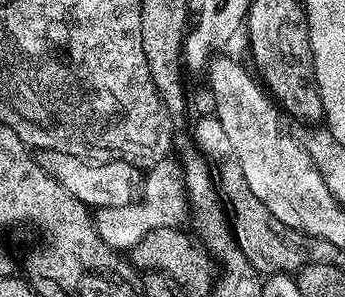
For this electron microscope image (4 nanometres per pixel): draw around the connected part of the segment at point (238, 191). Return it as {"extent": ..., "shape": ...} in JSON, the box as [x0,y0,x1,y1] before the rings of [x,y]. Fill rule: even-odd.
{"extent":[193,113,317,276],"shape":[[[208,113],[193,127],[195,145],[207,156],[210,164],[215,165],[215,171],[221,174],[221,189],[233,209],[233,223],[231,233],[236,239],[239,249],[247,257],[249,264],[260,271],[262,276],[279,275],[282,273],[296,273],[308,263],[317,262],[313,256],[313,237],[288,228],[282,221],[276,220],[251,191],[243,175],[243,168],[239,157],[235,155],[234,146],[227,137],[226,130],[220,124],[216,115]]]}

